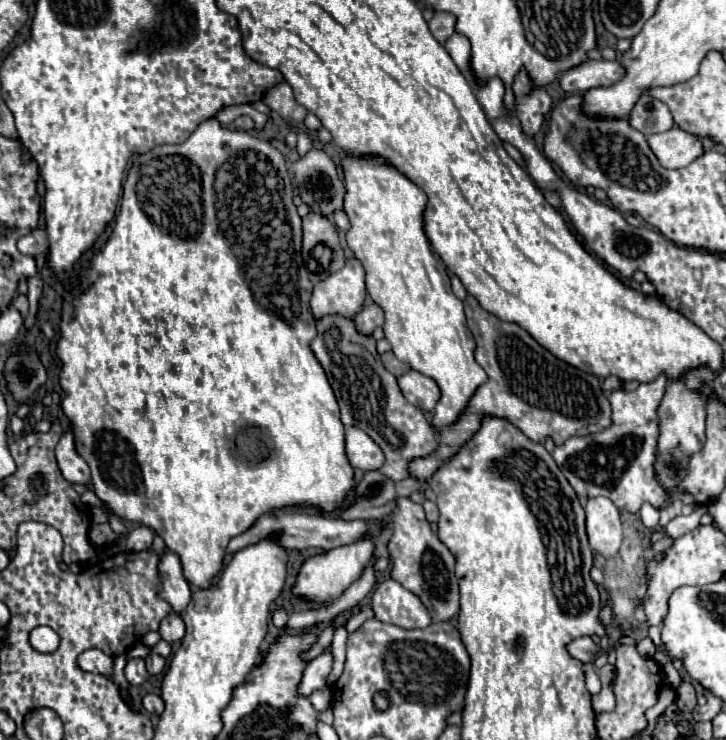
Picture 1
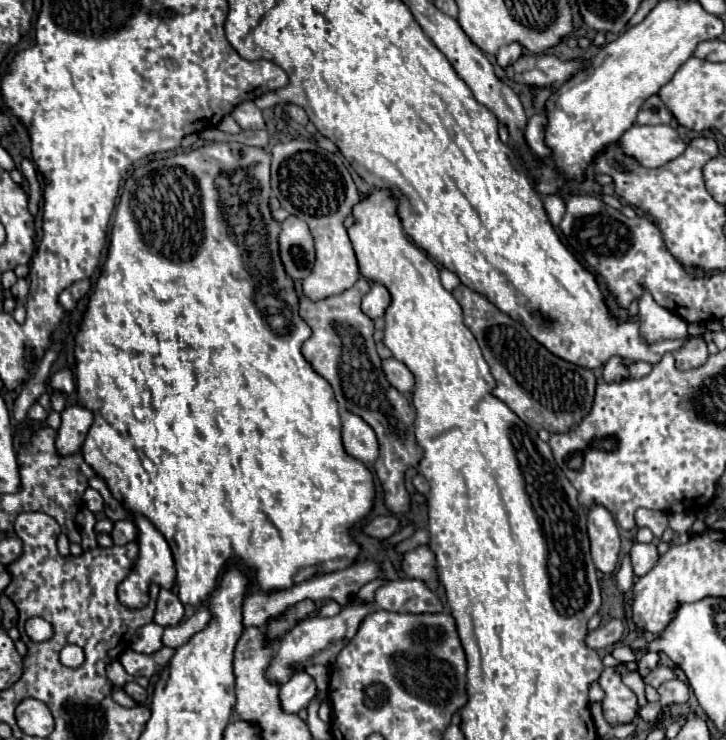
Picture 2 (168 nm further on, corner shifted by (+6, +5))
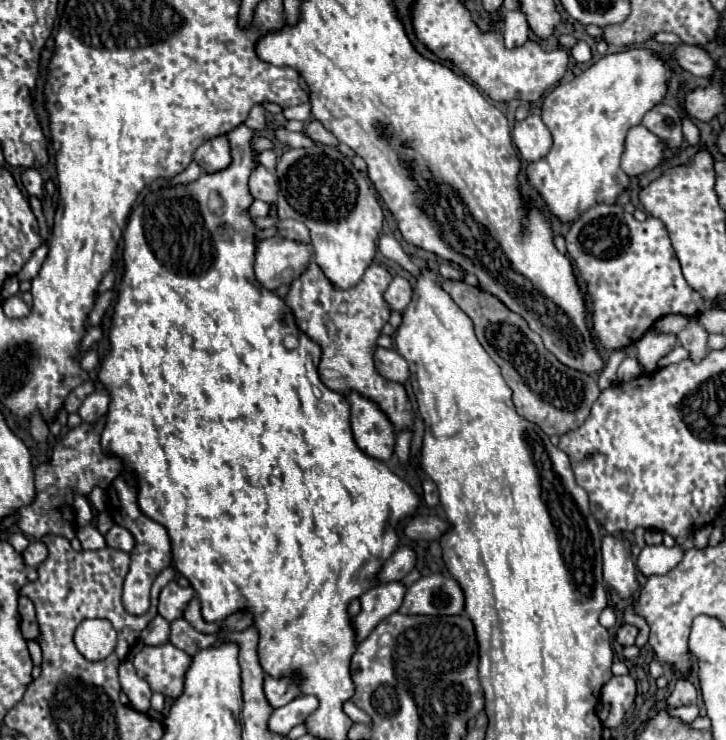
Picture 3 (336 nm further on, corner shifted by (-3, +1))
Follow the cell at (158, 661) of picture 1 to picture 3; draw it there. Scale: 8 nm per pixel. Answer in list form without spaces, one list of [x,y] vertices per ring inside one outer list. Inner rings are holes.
[[[157,616],[143,632],[141,632],[141,642],[147,646],[155,646],[155,644],[167,644],[169,642],[169,622],[161,616]]]

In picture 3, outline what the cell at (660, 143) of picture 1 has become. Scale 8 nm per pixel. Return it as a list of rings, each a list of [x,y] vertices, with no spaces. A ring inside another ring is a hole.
[[[641,124],[633,126],[627,132],[625,150],[621,156],[621,170],[631,178],[649,172],[663,162],[665,150],[667,146],[663,144],[663,140],[659,140],[659,136],[655,136]]]

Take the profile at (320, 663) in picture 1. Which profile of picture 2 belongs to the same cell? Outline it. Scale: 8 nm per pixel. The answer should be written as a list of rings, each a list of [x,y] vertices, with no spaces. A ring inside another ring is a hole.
[[[306,672],[294,674],[280,688],[280,704],[286,714],[298,714],[300,710],[308,708],[308,704],[314,696],[316,696],[316,684],[314,684],[312,676],[308,676]]]

